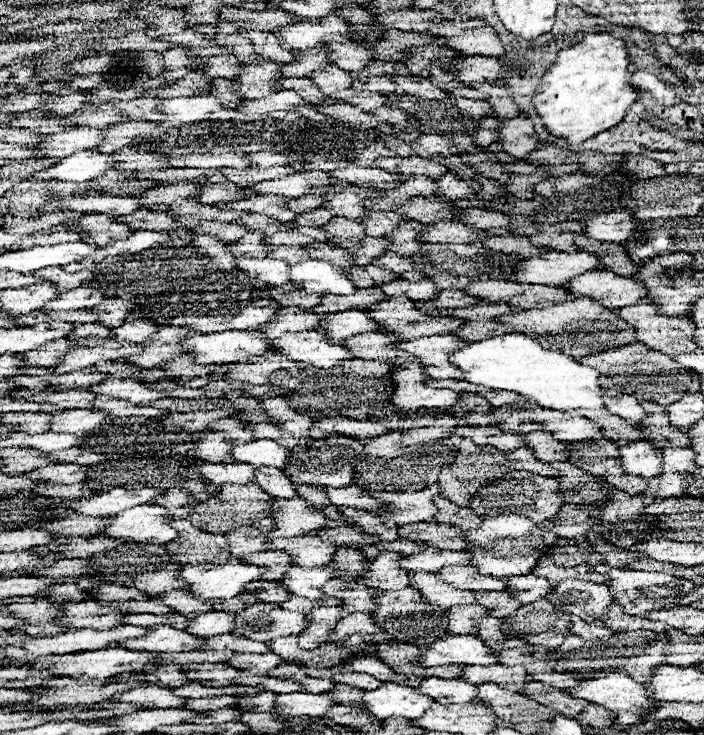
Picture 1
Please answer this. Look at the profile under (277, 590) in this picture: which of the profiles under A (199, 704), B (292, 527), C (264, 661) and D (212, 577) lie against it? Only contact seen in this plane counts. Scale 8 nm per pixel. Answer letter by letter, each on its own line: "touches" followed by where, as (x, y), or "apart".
A: apart
B: apart
C: apart
D: touches (249, 583)

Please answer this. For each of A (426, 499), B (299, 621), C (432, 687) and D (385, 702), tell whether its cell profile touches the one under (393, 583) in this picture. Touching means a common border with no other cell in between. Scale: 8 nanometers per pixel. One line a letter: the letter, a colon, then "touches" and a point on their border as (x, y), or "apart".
A: apart
B: apart
C: apart
D: apart

